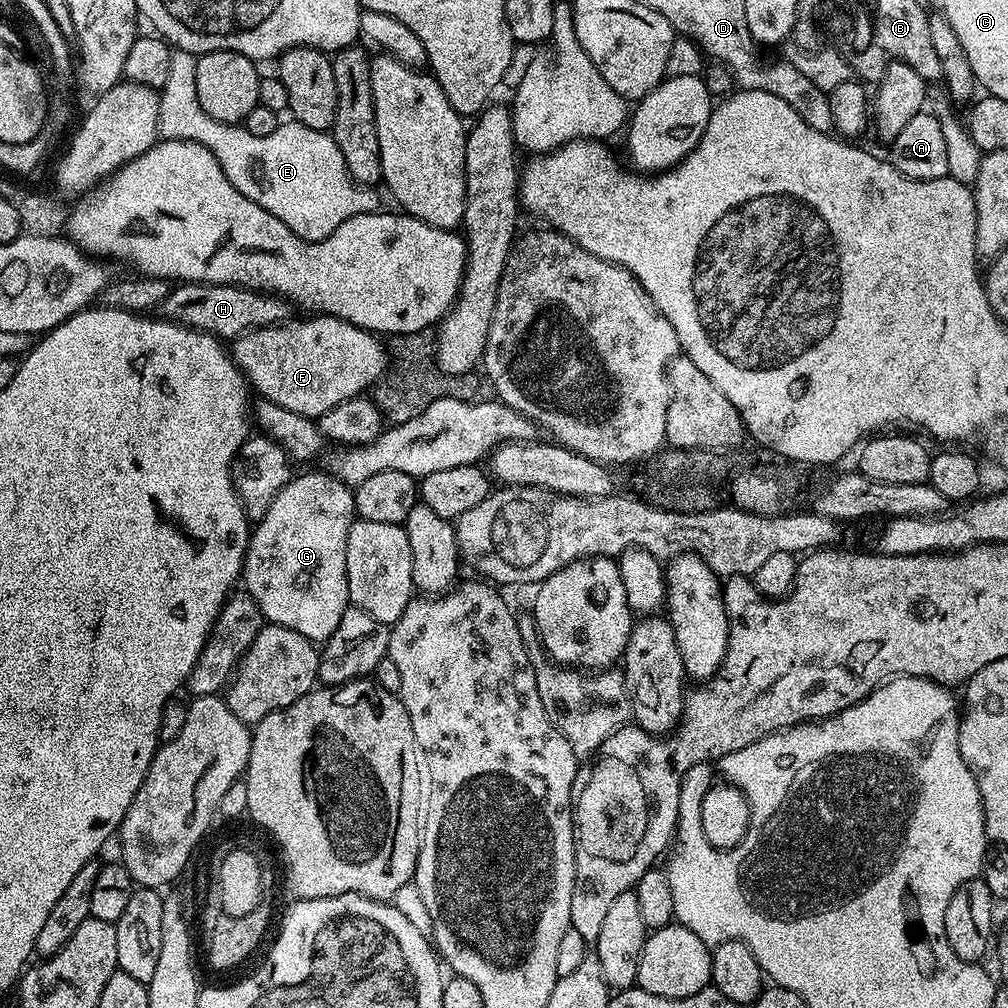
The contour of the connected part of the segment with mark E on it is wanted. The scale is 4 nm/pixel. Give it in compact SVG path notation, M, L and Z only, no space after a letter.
M179 50L172 53L170 78L160 92L160 136L163 139L189 140L204 146L210 154L214 154L226 178L234 182L243 196L250 198L250 202L258 202L262 210L272 212L278 222L290 226L290 230L304 240L325 240L327 236L334 234L337 224L346 222L346 218L377 211L376 196L372 193L375 191L371 187L357 186L354 183L346 170L342 150L338 150L334 138L328 132L310 130L295 122L280 122L272 134L258 138L240 124L223 124L210 118L210 114L202 110L202 102L198 102L196 80L200 75L196 61L197 57L193 53Z

